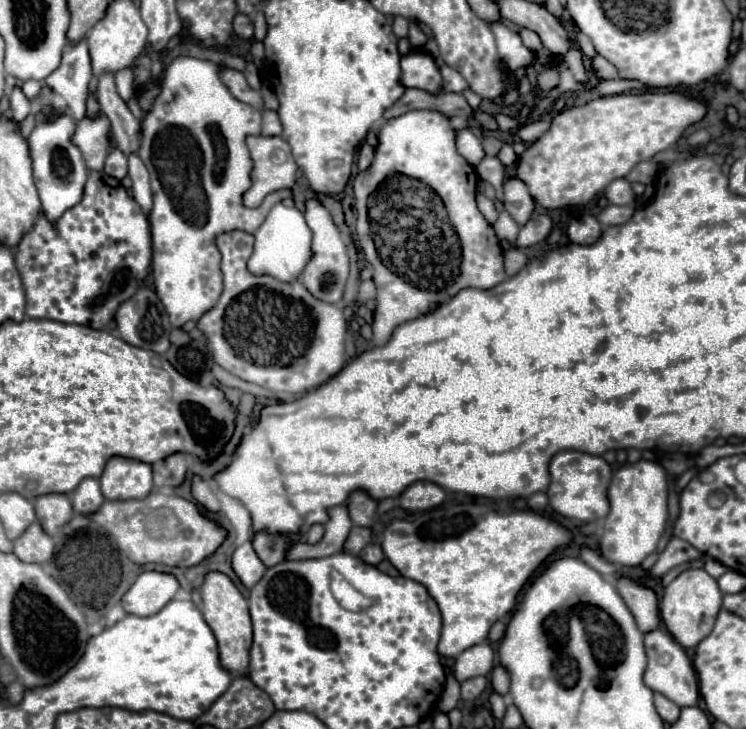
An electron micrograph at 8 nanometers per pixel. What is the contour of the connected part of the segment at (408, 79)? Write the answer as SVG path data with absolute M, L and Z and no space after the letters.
M413 52L409 56L401 58L401 82L407 88L421 88L421 90L431 90L433 94L439 92L441 88L441 74L439 68L435 66L433 58L425 52Z

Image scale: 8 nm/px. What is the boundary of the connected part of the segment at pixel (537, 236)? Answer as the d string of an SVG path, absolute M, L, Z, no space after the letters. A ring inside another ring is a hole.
M539 214L535 218L531 218L519 232L519 238L517 238L517 248L527 248L531 244L537 244L541 240L545 240L551 232L551 218L547 214Z

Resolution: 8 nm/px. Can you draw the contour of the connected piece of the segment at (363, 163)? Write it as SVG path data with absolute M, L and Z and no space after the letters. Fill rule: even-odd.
M363 144L363 146L359 148L357 166L359 166L359 170L361 172L363 172L363 170L367 170L367 168L371 166L371 162L373 162L373 154L375 154L375 150L371 150L371 146L369 146L369 144Z

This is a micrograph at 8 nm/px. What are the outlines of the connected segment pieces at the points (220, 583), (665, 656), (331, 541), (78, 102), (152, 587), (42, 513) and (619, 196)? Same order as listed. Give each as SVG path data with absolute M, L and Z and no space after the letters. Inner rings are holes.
M207 572L203 586L201 586L201 612L205 622L211 626L217 644L219 644L219 654L221 654L221 664L231 670L231 672L241 672L247 674L249 666L249 648L251 648L251 618L249 618L249 608L247 600L243 594L237 590L237 586L231 582L229 576L221 572Z
M653 630L651 634L645 634L645 650L649 658L649 666L645 672L645 684L669 700L673 700L679 708L687 706L699 706L699 682L695 676L695 670L691 666L691 660L687 658L685 650L671 638L669 632Z
M347 504L341 506L333 506L329 508L329 512L333 512L333 518L329 518L325 522L325 534L323 540L317 544L295 544L289 550L289 558L291 560L301 560L301 558L323 558L323 556L331 556L337 552L343 552L343 544L351 532L351 518L347 512Z
M79 40L65 48L61 66L45 80L59 96L65 98L75 120L85 118L85 100L91 80L91 60L87 50L87 40Z
M143 572L121 600L125 612L135 616L157 614L181 590L179 580L167 572Z
M45 494L35 500L37 522L49 536L57 536L63 532L63 526L71 520L73 510L71 502L65 494Z
M619 178L619 180L611 182L611 186L607 186L607 190L605 190L605 196L611 204L619 204L619 206L633 204L635 198L637 198L631 184L625 178Z

